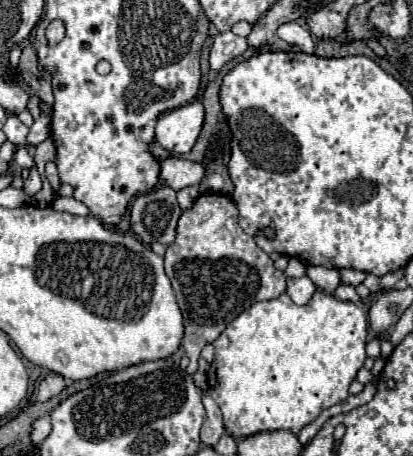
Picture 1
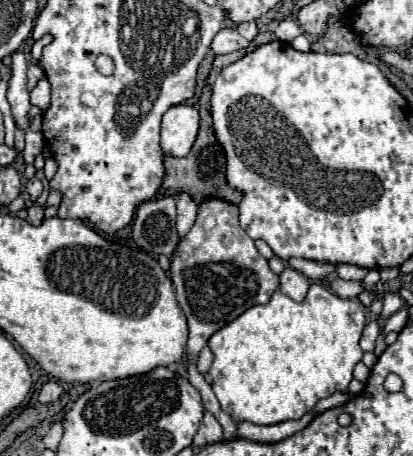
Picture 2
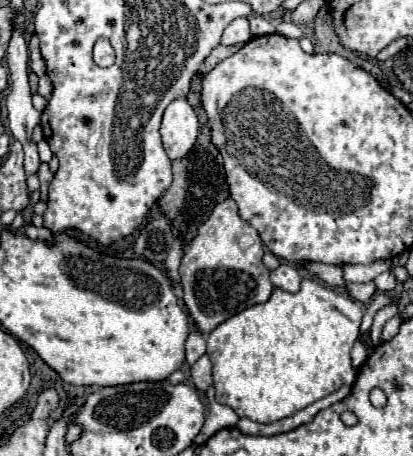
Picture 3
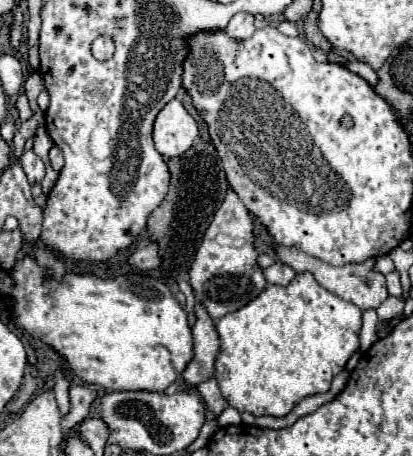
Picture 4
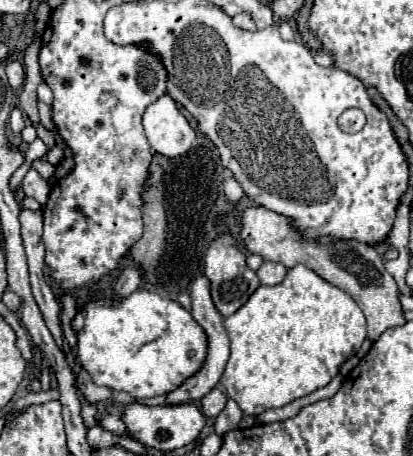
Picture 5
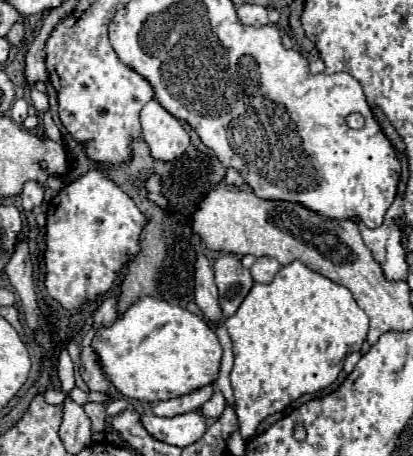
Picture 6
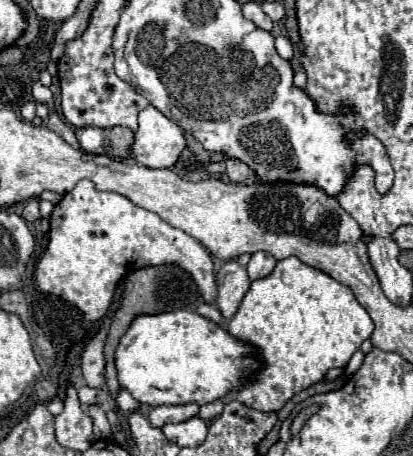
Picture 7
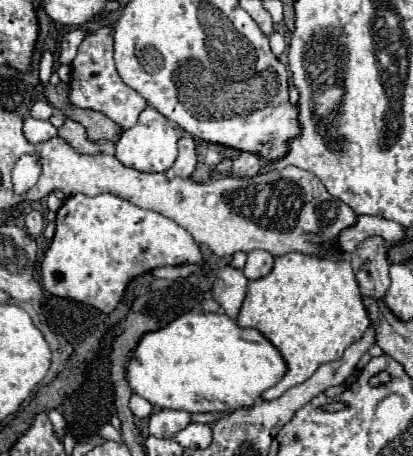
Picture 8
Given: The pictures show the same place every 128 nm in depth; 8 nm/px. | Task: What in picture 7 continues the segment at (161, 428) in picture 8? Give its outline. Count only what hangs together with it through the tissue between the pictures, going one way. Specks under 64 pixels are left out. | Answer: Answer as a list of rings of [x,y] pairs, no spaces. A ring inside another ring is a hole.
[[[180,404],[180,406],[156,406],[152,408],[148,420],[154,428],[162,428],[166,424],[180,424],[198,414],[198,404]]]

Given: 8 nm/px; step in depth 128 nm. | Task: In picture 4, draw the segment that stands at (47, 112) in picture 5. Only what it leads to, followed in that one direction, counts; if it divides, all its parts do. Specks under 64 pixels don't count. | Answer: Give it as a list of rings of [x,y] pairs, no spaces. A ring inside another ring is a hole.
[[[36,72],[36,74],[30,74],[28,78],[26,78],[26,84],[24,84],[24,88],[26,88],[26,96],[28,96],[28,102],[30,102],[30,108],[34,110],[34,112],[40,112],[40,114],[44,114],[42,110],[40,110],[40,106],[36,104],[36,98],[38,98],[38,94],[44,90],[44,80],[42,80],[42,76]]]

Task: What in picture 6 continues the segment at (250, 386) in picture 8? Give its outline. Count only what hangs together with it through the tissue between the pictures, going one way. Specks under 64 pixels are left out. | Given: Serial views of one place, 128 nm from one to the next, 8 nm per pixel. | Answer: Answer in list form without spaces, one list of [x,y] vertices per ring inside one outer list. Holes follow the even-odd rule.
[[[150,296],[140,298],[112,326],[100,328],[92,346],[116,390],[140,402],[170,400],[214,384],[222,360],[222,346],[200,316]]]

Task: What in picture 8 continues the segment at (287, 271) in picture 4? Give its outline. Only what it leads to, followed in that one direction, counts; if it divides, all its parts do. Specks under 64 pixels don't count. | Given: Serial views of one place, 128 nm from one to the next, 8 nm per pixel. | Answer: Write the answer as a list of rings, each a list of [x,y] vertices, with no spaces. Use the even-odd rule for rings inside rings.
[[[252,250],[248,254],[248,260],[246,260],[246,266],[244,266],[244,276],[248,280],[258,280],[262,276],[266,276],[274,266],[274,256],[268,254],[266,250]]]

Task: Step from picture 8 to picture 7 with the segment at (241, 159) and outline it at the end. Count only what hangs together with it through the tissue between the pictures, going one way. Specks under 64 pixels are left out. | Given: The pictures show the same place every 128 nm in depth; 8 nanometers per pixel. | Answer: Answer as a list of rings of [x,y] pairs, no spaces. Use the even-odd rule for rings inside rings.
[[[230,158],[230,160],[226,160],[226,168],[228,168],[226,174],[228,174],[228,178],[232,182],[246,182],[246,180],[250,180],[252,170],[244,162],[240,162],[236,158]]]

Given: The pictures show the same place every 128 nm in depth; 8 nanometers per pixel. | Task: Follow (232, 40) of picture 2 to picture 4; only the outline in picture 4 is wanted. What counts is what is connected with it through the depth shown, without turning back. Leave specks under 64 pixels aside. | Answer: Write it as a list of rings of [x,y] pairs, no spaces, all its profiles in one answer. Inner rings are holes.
[[[240,12],[240,14],[234,14],[232,20],[228,22],[226,26],[226,32],[232,36],[232,38],[238,38],[238,40],[244,40],[248,36],[254,34],[254,16],[248,14],[248,12]]]

